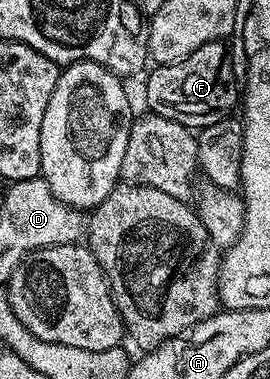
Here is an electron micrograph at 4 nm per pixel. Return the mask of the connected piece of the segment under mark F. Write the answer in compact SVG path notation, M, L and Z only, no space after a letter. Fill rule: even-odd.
M212 41L211 43L203 43L203 47L199 47L199 51L191 51L191 55L187 55L187 59L183 59L179 63L171 63L170 65L157 65L149 73L149 78L145 81L145 101L149 104L147 107L149 113L157 113L161 117L166 117L172 121L178 121L180 125L187 125L194 130L200 131L206 129L211 123L219 123L225 117L230 116L234 112L233 108L239 105L239 78L233 70L233 55L230 46L225 41Z

